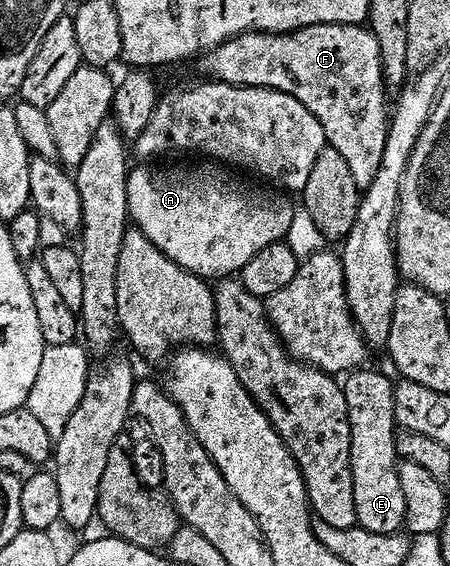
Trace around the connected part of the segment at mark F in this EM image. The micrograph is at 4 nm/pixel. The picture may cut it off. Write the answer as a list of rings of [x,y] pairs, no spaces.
[[[318,24],[302,28],[299,32],[286,32],[278,36],[268,32],[247,32],[234,40],[211,49],[202,57],[204,77],[221,84],[238,88],[272,88],[289,94],[305,106],[321,122],[327,135],[328,145],[345,158],[360,190],[373,186],[381,160],[385,158],[389,108],[389,85],[383,71],[381,46],[370,27],[357,24]]]

